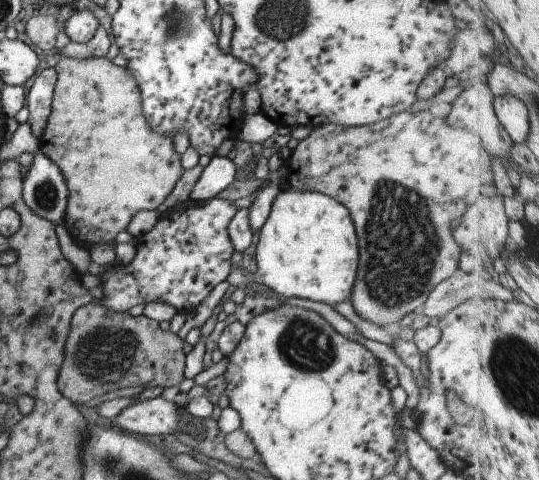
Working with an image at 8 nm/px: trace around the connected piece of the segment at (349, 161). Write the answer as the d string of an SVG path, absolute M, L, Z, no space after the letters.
M441 108L425 110L408 109L390 118L386 118L386 120L359 127L323 124L322 126L314 127L306 138L299 140L298 146L296 146L288 158L288 174L284 179L285 185L300 190L300 192L320 192L320 194L326 194L330 198L337 200L350 212L356 228L360 257L358 272L355 274L354 286L349 301L361 319L379 328L386 328L387 325L394 322L400 323L402 318L410 314L410 312L421 311L434 287L444 279L450 278L458 268L461 268L465 262L462 250L458 246L458 242L454 240L453 229L455 224L460 222L470 204L478 202L484 204L486 199L499 194L498 187L494 182L494 157L486 146L485 136L482 136L482 140L476 140L476 137L472 136L468 130L448 126L444 117L445 110Z

